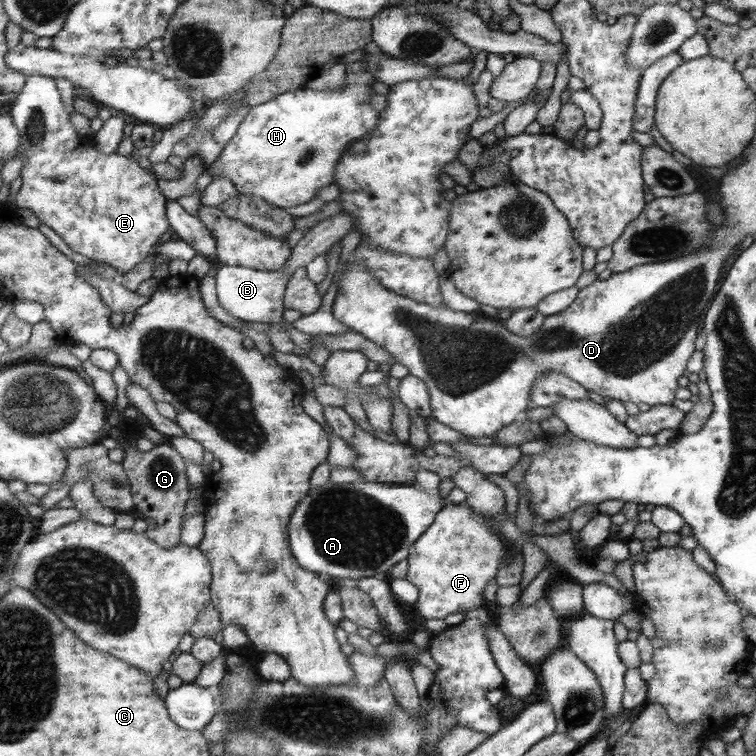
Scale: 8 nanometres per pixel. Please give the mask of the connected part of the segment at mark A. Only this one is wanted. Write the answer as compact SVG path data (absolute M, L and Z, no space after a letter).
M365 481L310 487L287 525L291 554L303 570L333 581L387 577L395 563L408 556L414 541L433 524L446 495L429 494L417 485Z

